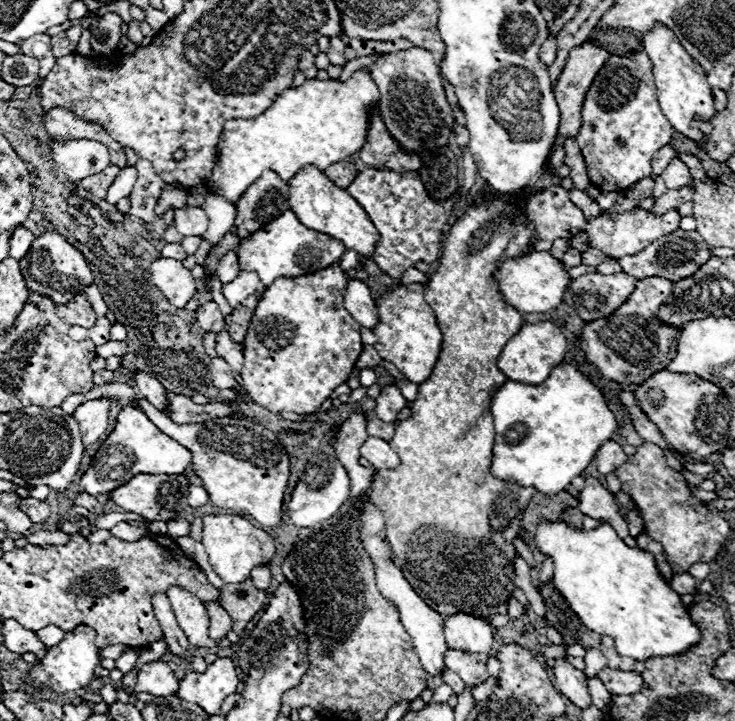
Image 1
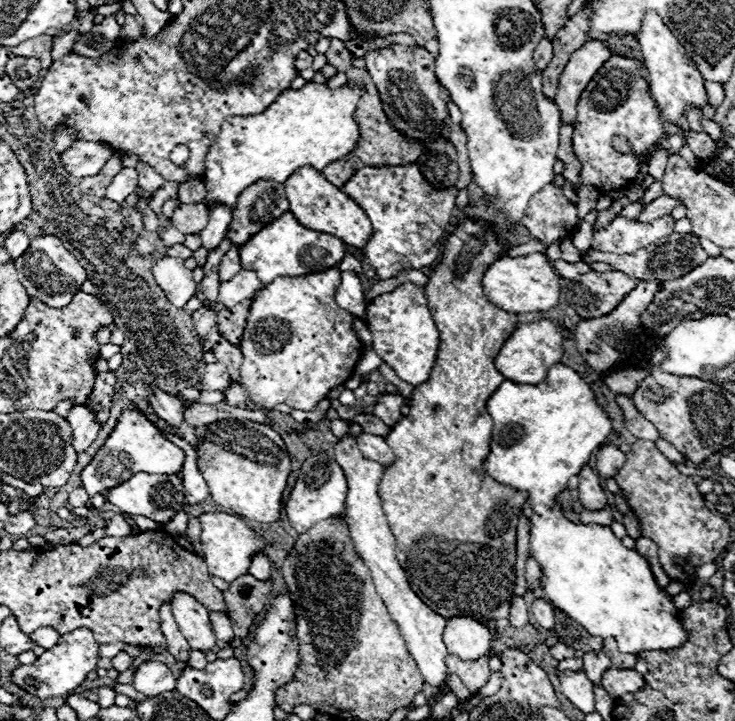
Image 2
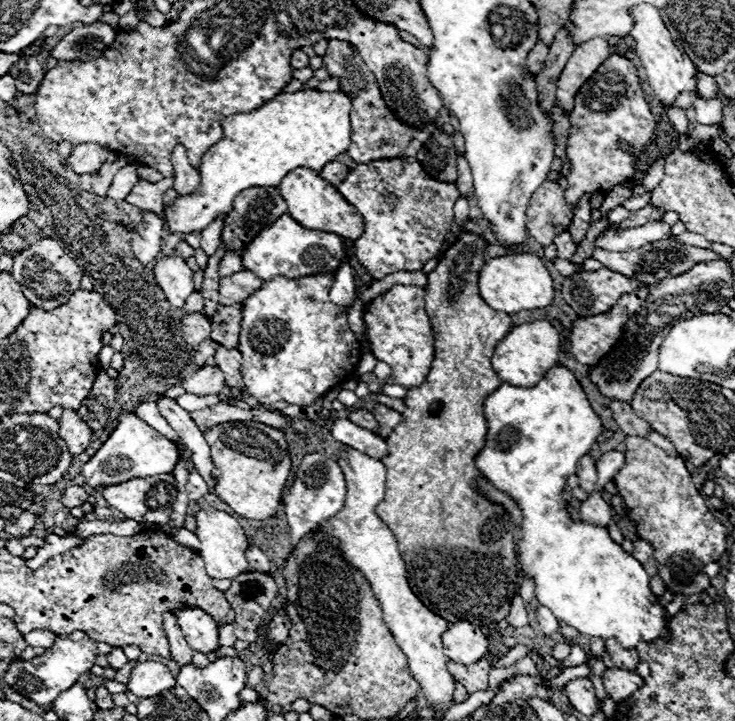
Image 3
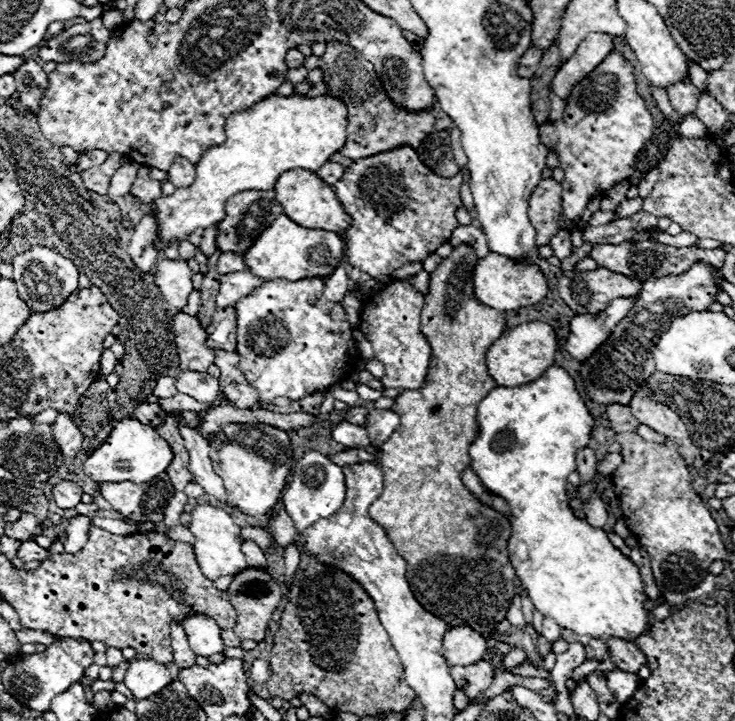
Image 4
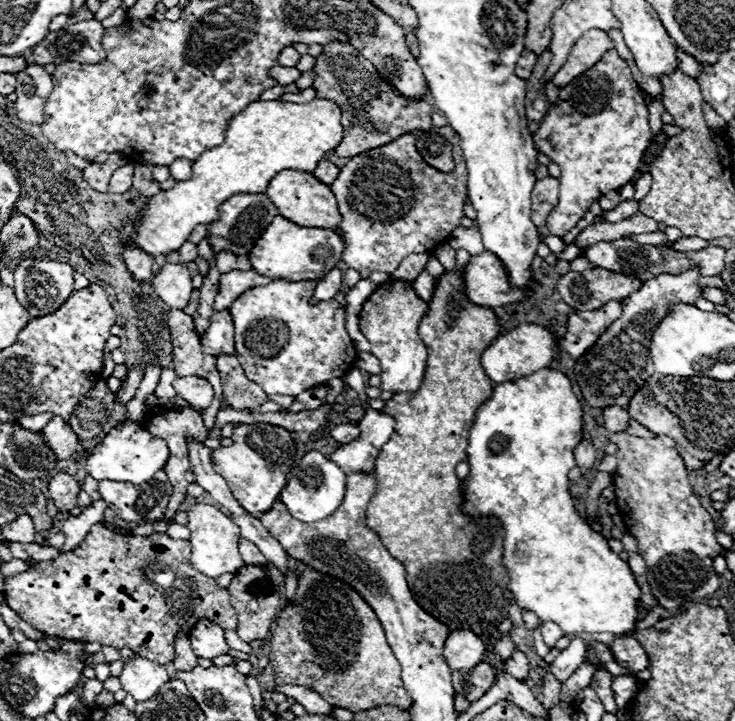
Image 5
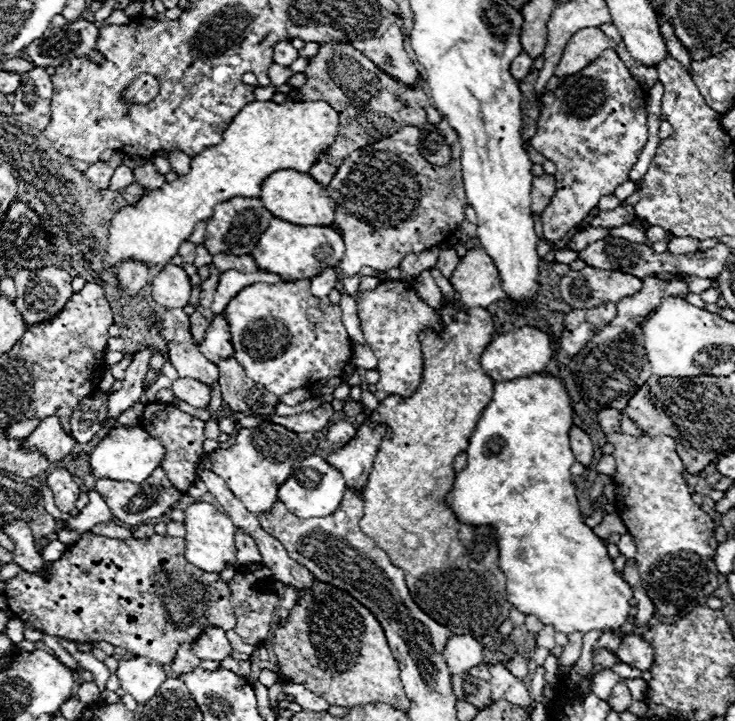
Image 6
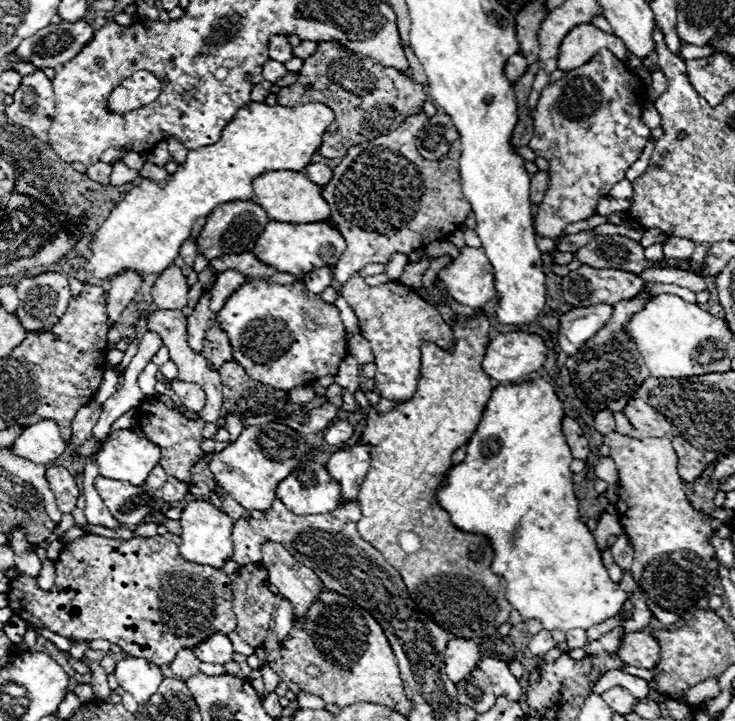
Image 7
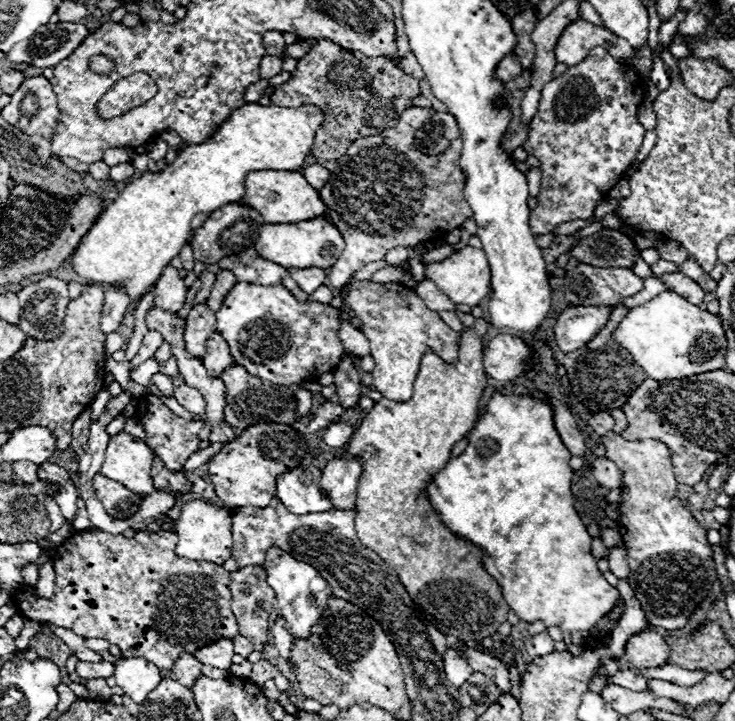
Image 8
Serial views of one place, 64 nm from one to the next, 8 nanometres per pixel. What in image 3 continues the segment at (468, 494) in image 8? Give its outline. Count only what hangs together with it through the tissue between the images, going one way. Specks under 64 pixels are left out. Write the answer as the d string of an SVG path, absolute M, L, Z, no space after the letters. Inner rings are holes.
M554 366L536 386L522 388L512 384L500 384L484 402L484 416L488 418L488 434L482 452L476 458L478 470L488 478L492 486L512 496L524 512L520 526L520 538L516 540L516 552L522 560L526 576L534 576L538 604L544 604L554 612L558 620L568 622L576 630L598 638L616 638L624 650L636 648L640 642L654 642L670 636L666 628L668 616L664 606L650 590L650 576L644 566L620 544L616 544L608 528L592 526L588 522L574 522L566 512L562 490L566 488L568 476L576 474L578 462L588 454L604 432L600 416L592 410L586 392L582 390L576 376L566 366Z

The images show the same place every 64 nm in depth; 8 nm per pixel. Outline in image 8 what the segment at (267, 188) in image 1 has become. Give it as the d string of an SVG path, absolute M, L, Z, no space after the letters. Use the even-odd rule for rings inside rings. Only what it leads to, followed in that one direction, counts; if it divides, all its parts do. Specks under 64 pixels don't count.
M244 204L222 206L218 210L214 210L214 214L210 214L208 220L198 230L194 230L194 234L190 238L194 258L204 264L216 264L218 260L222 260L226 256L240 254L248 248L254 248L254 242L258 240L258 230L262 228L262 224L264 224L262 214L250 206L244 206Z

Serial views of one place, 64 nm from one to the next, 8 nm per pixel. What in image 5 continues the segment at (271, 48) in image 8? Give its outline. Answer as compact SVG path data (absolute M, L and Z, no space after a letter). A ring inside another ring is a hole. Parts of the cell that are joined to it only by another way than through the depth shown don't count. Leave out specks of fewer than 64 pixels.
M286 46L286 50L282 50L278 60L280 60L280 66L290 66L292 68L300 62L300 54L292 46Z

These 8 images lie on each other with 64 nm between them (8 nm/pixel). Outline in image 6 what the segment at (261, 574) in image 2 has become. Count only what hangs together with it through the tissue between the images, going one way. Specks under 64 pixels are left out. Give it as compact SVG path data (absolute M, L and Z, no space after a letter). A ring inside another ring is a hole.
M238 530L234 540L236 540L236 550L238 550L238 562L240 564L260 564L262 562L258 546L254 544L254 540L248 534Z

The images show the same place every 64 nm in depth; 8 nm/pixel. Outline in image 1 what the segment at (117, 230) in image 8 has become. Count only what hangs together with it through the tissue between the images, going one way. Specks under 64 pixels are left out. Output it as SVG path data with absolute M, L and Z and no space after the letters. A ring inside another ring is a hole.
M368 68L356 70L346 82L328 78L328 80L306 80L302 86L284 90L274 104L260 114L254 120L230 120L226 122L222 130L222 144L218 164L214 168L214 182L210 184L214 194L228 196L232 202L236 202L250 184L254 184L256 178L264 170L274 170L282 180L290 180L302 166L314 164L318 170L326 170L328 166L352 156L358 152L368 136L368 126L372 120L374 108L380 104L380 92L372 80L372 74ZM186 206L174 212L174 226L182 236L204 236L208 228L208 216L198 206Z

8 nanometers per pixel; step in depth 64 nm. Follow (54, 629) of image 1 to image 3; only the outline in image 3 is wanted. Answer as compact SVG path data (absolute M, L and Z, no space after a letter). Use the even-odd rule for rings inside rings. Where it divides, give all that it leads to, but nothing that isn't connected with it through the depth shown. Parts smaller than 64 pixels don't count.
M34 630L34 632L26 634L26 636L24 636L24 640L26 640L30 646L50 648L50 646L54 644L56 636L54 636L54 632L50 632L50 630Z

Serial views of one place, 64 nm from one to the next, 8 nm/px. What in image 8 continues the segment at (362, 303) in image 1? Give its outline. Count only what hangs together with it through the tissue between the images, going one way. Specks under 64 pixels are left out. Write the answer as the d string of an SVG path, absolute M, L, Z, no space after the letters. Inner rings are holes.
M290 270L290 276L304 292L314 292L326 282L326 270Z

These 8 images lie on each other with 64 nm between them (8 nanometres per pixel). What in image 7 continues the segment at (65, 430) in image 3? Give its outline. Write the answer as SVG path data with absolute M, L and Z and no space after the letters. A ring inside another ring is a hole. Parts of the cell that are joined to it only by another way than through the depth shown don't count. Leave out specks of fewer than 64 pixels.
M42 420L28 426L12 444L12 450L22 458L30 458L32 462L52 464L66 450L66 446L68 442L62 438L58 424L54 420Z

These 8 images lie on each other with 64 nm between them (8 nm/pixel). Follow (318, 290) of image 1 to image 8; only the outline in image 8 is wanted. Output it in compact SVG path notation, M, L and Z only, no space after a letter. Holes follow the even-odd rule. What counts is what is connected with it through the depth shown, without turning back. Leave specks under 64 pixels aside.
M240 282L224 298L222 308L216 312L216 320L218 320L218 332L226 338L230 352L234 356L234 362L244 366L256 378L268 380L272 384L294 386L298 382L310 380L312 376L318 378L322 374L334 372L338 362L344 358L344 344L338 338L338 330L342 322L338 316L338 310L320 302L300 302L282 284L246 286L244 282Z

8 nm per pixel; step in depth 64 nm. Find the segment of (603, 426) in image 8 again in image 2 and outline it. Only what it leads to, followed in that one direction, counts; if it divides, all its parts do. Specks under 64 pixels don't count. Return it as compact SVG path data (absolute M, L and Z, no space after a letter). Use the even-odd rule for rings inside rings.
M618 394L618 396L616 396L616 402L618 402L618 406L620 406L622 412L624 412L626 428L628 428L636 438L640 438L640 440L652 440L652 442L656 442L656 440L660 438L656 426L654 426L652 422L648 422L648 420L636 410L634 400L632 400L630 396Z

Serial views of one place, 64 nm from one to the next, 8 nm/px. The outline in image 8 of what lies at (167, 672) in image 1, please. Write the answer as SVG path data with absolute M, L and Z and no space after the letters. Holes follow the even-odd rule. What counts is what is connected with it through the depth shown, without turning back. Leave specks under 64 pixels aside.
M120 658L114 664L114 678L124 694L128 694L136 704L142 704L162 680L158 666L144 658Z

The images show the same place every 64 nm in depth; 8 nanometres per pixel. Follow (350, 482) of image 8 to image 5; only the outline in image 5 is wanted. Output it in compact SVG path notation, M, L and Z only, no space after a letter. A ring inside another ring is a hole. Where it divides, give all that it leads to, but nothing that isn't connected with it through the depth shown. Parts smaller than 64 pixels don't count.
M368 410L358 424L362 430L362 438L352 442L350 446L338 448L328 458L336 462L344 472L370 472L374 470L374 462L380 454L382 444L392 436L396 420L378 410Z

